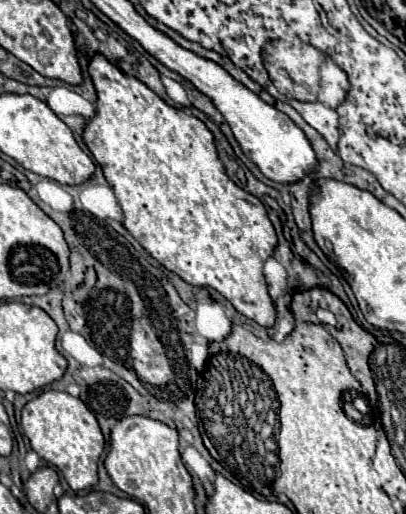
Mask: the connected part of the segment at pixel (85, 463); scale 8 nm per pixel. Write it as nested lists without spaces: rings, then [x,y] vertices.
[[[58,390],[42,392],[24,406],[22,430],[26,432],[32,450],[58,468],[72,490],[80,492],[98,484],[98,460],[104,452],[104,436],[96,416],[80,398]]]

